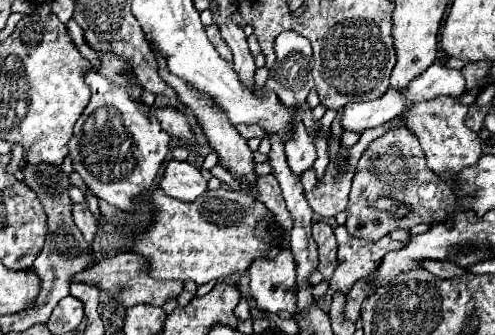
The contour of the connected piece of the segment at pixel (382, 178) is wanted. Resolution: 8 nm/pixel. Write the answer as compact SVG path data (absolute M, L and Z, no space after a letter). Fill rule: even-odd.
M393 127L389 129L389 133L381 135L381 139L369 143L367 151L361 155L357 163L347 205L345 227L353 237L375 241L389 235L397 227L411 229L419 223L439 223L449 213L455 213L455 201L457 199L453 197L451 187L445 185L445 181L439 175L433 175L433 171L429 171L423 149L415 135L407 127ZM381 195L393 195L393 199L397 199L399 203L409 203L413 215L407 215L405 219L393 219L393 215L385 215L371 209L369 203L373 203Z

